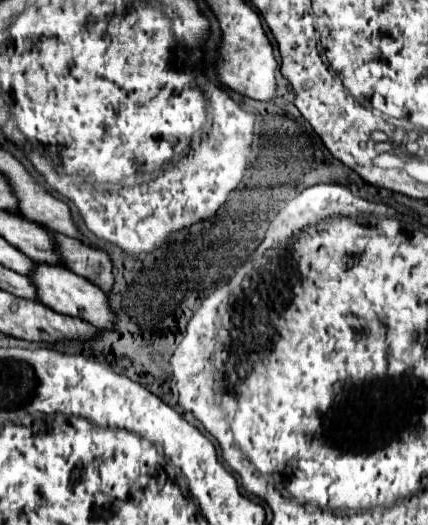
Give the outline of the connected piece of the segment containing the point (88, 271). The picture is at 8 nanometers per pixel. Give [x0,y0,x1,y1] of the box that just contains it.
[54,232,114,292]

